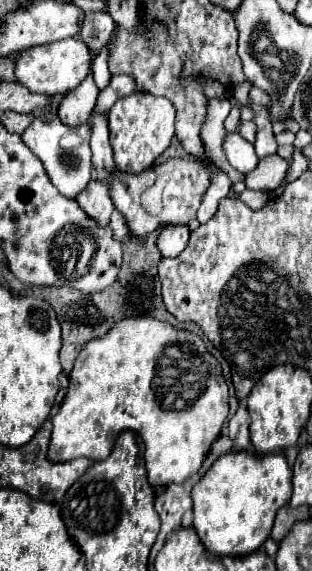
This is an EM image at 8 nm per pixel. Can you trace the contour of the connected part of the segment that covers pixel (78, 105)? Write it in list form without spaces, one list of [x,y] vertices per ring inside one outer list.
[[[89,75],[77,89],[73,89],[71,93],[65,95],[65,99],[59,105],[59,119],[63,121],[63,125],[67,127],[79,127],[83,123],[89,121],[95,101],[97,101],[97,85],[93,81],[93,77]]]

